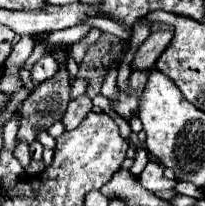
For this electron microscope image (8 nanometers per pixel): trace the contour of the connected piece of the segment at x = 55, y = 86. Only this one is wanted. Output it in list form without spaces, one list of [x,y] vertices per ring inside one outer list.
[[[36,34],[32,36],[34,42],[38,44],[44,44],[46,46],[46,52],[58,60],[58,64],[62,66],[62,70],[58,74],[54,74],[52,78],[36,84],[34,92],[22,102],[20,110],[18,110],[18,118],[20,118],[20,130],[18,130],[18,138],[26,138],[26,142],[34,142],[36,140],[36,130],[48,130],[48,126],[52,126],[56,120],[62,120],[64,112],[66,112],[66,106],[70,102],[70,76],[68,76],[68,70],[66,70],[66,60],[68,60],[68,46],[64,44],[48,44],[48,34]]]

